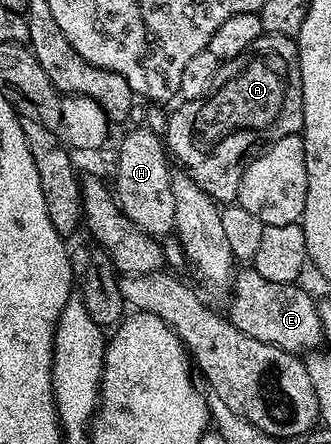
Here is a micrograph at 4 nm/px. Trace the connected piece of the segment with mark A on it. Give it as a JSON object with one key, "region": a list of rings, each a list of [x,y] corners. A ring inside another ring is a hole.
{"region":[[[265,34],[258,37],[251,46],[242,54],[235,56],[233,60],[221,63],[218,74],[212,83],[212,91],[203,100],[184,100],[181,108],[176,108],[166,120],[166,147],[171,159],[181,164],[181,169],[186,170],[187,175],[192,177],[196,185],[206,193],[211,200],[217,202],[232,202],[240,195],[242,186],[242,174],[248,169],[250,161],[255,160],[273,140],[281,140],[287,136],[297,135],[304,126],[304,107],[302,106],[302,74],[300,73],[300,49],[297,41],[290,36],[274,36]]]}

